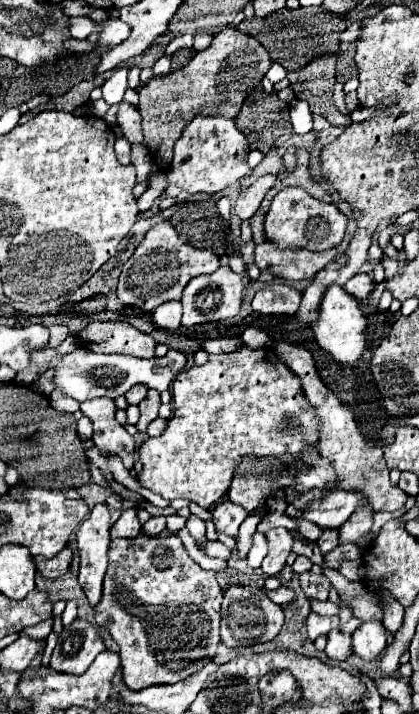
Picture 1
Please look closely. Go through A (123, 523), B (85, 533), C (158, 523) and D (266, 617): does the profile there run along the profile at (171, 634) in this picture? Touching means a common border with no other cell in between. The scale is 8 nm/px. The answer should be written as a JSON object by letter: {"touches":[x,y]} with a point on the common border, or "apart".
{"A":{"touches":[126,537]},"B":{"touches":[104,573]},"C":{"touches":[150,535]},"D":{"touches":[220,616]}}

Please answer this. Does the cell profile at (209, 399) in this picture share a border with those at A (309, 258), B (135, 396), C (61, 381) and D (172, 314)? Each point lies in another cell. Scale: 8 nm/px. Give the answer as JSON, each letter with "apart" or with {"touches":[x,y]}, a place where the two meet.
{"A":"apart","B":"apart","C":{"touches":[175,378]},"D":"apart"}

